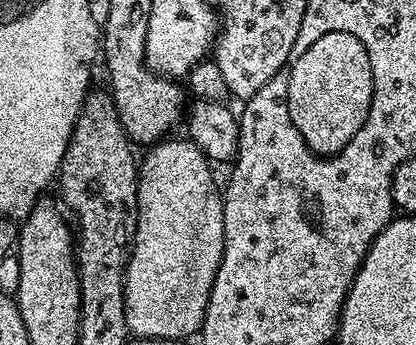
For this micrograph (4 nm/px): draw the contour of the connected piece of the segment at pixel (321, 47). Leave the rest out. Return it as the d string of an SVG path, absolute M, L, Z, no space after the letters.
M327 32L307 52L296 55L287 70L287 112L305 145L317 156L340 154L363 128L373 99L371 56L359 36Z

